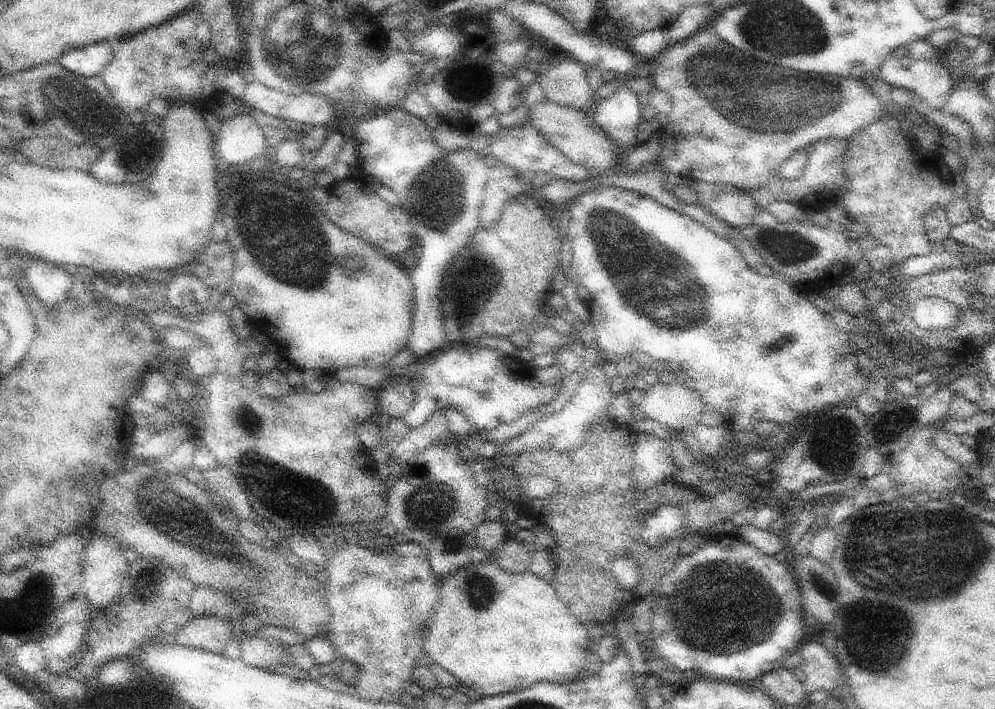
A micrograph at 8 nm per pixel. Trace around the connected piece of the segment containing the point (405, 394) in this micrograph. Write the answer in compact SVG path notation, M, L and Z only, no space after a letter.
M391 376L391 384L377 392L379 412L391 416L391 420L403 420L415 402L413 384L401 384Z

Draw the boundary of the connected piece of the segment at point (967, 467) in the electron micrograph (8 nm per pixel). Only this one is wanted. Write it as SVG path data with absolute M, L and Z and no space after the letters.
M937 430L933 434L933 444L949 458L953 458L957 464L961 464L961 470L967 472L967 476L971 480L977 478L977 456L975 452L967 450L961 442L959 442L959 436L951 434L951 432L945 432L945 430Z

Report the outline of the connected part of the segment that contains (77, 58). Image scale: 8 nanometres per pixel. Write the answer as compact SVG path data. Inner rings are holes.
M97 42L81 50L69 50L59 58L59 64L69 72L85 78L99 78L111 64L113 50L109 42Z

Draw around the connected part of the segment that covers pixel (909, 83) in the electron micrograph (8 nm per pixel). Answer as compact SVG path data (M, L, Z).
M889 56L879 70L879 78L893 88L911 90L921 104L945 112L949 96L953 92L953 80L949 70L939 60L905 60L909 70L905 70L897 58Z

